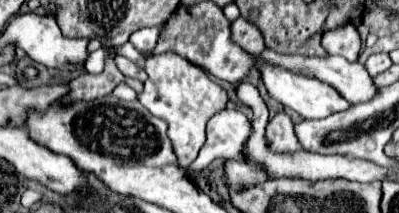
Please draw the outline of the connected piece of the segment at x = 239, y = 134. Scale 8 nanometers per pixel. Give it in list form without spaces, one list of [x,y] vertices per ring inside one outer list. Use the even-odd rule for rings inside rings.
[[[224,108],[208,120],[206,144],[200,150],[188,172],[204,170],[214,158],[238,158],[246,148],[250,136],[250,120],[242,112],[232,112]]]

